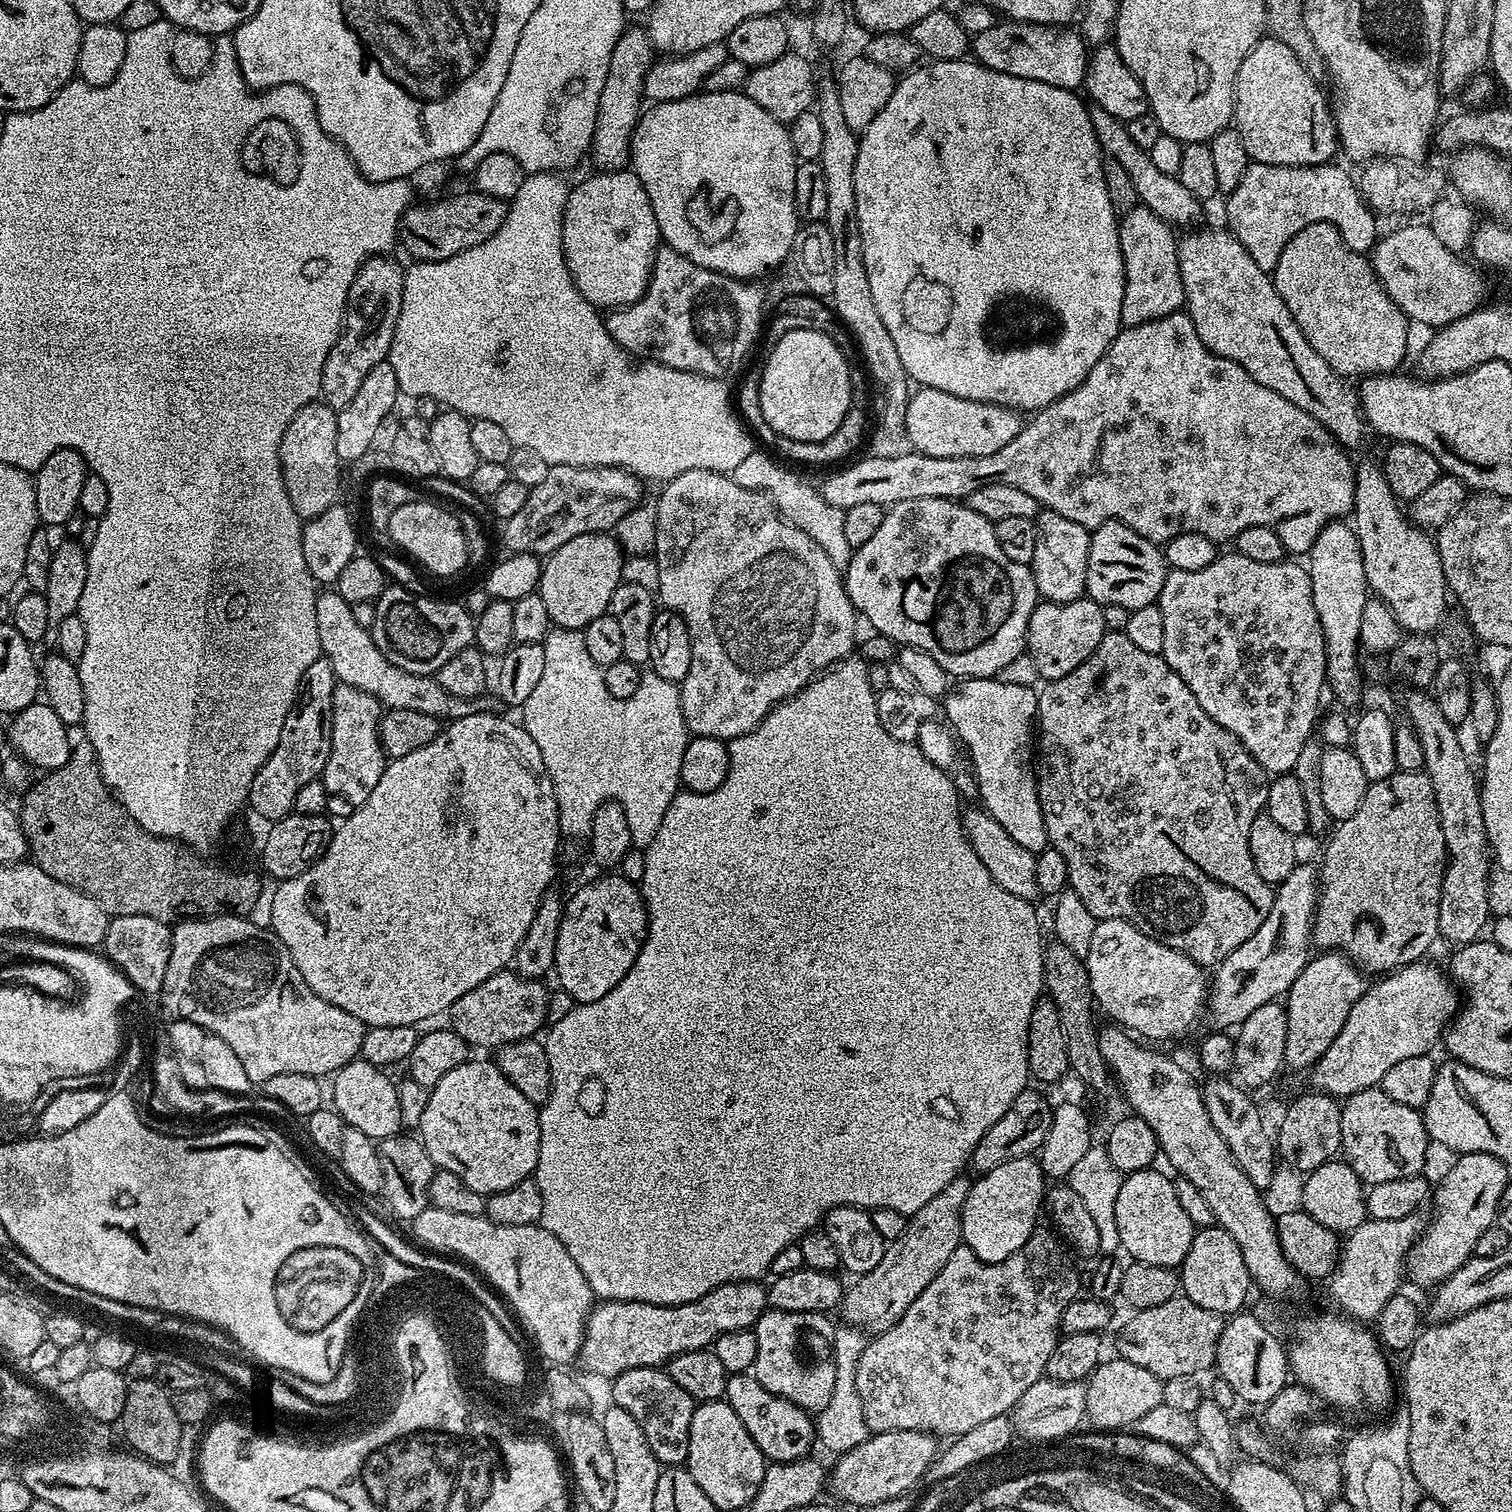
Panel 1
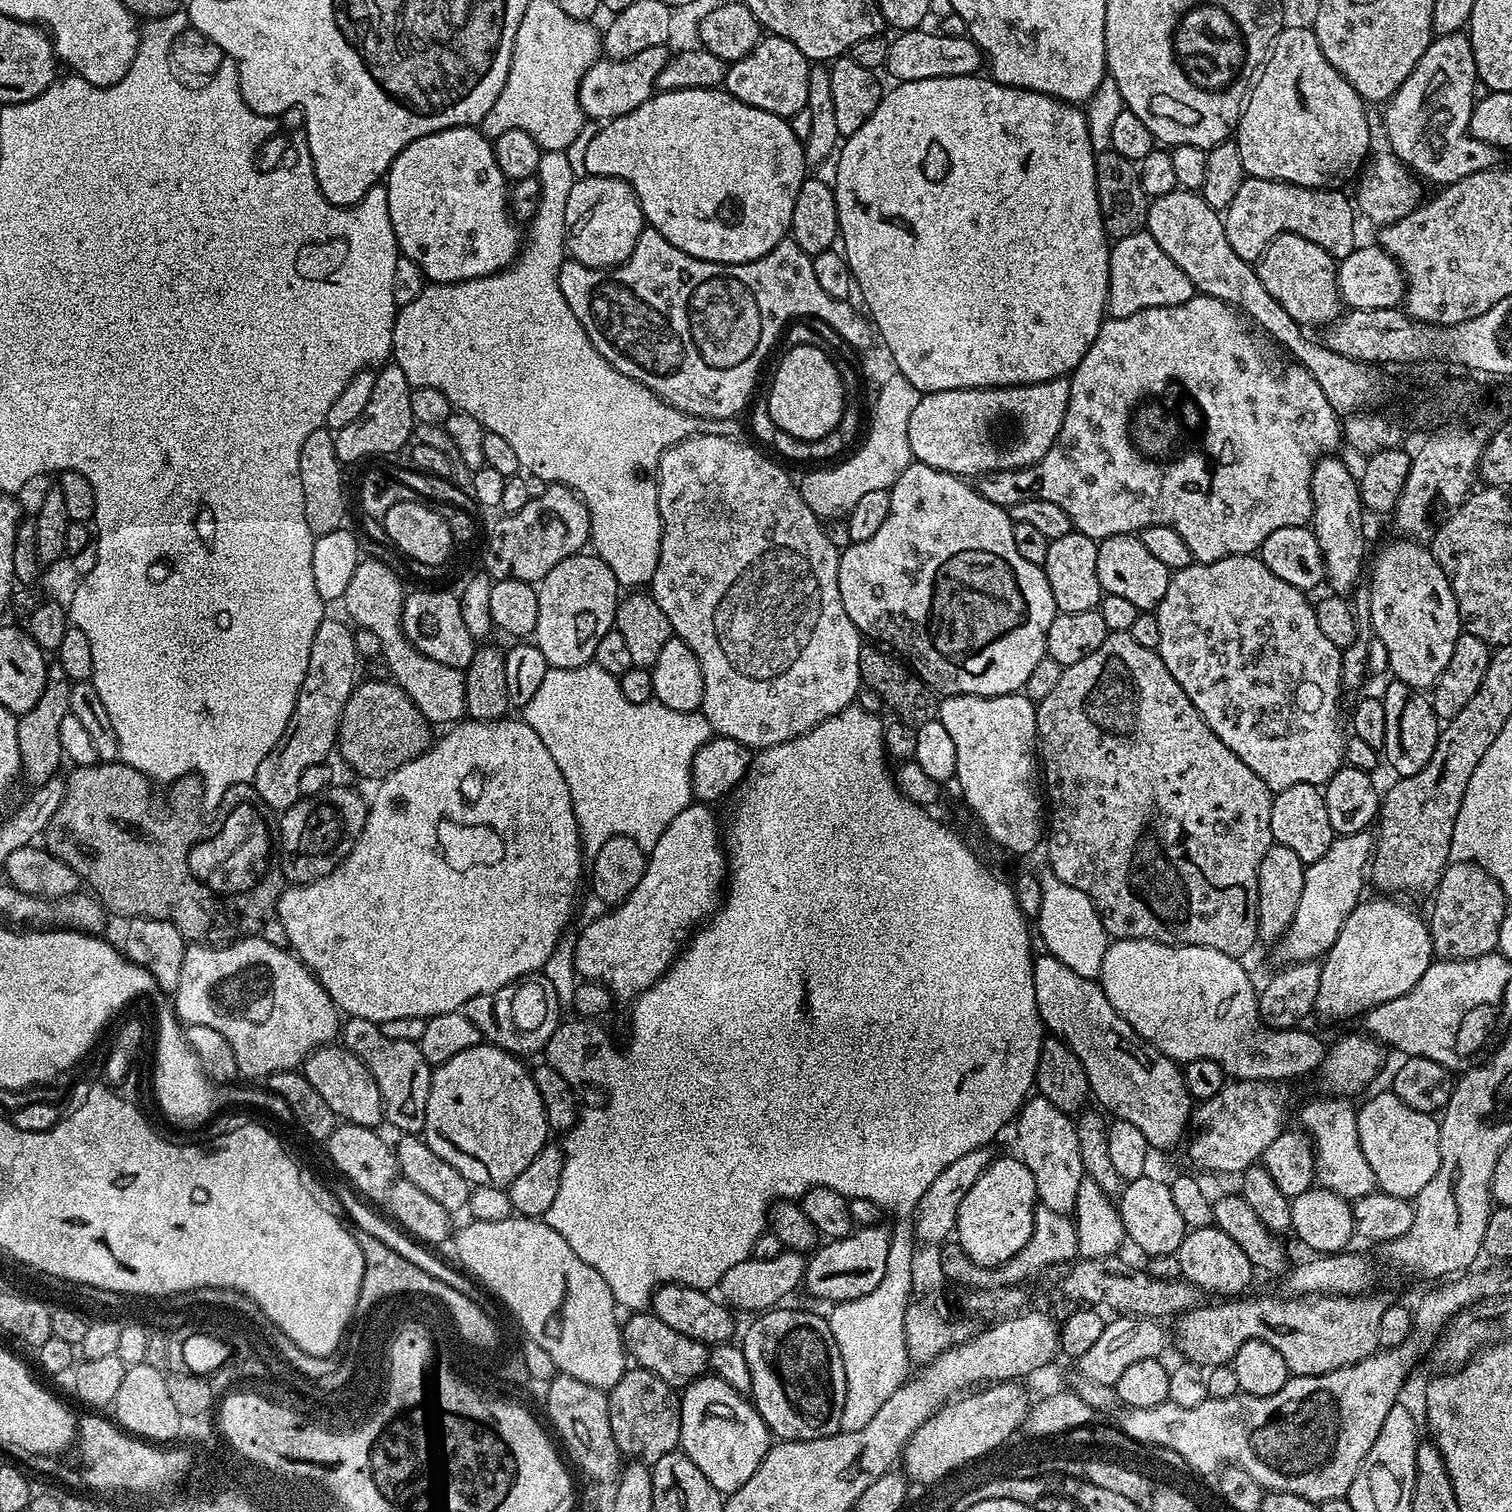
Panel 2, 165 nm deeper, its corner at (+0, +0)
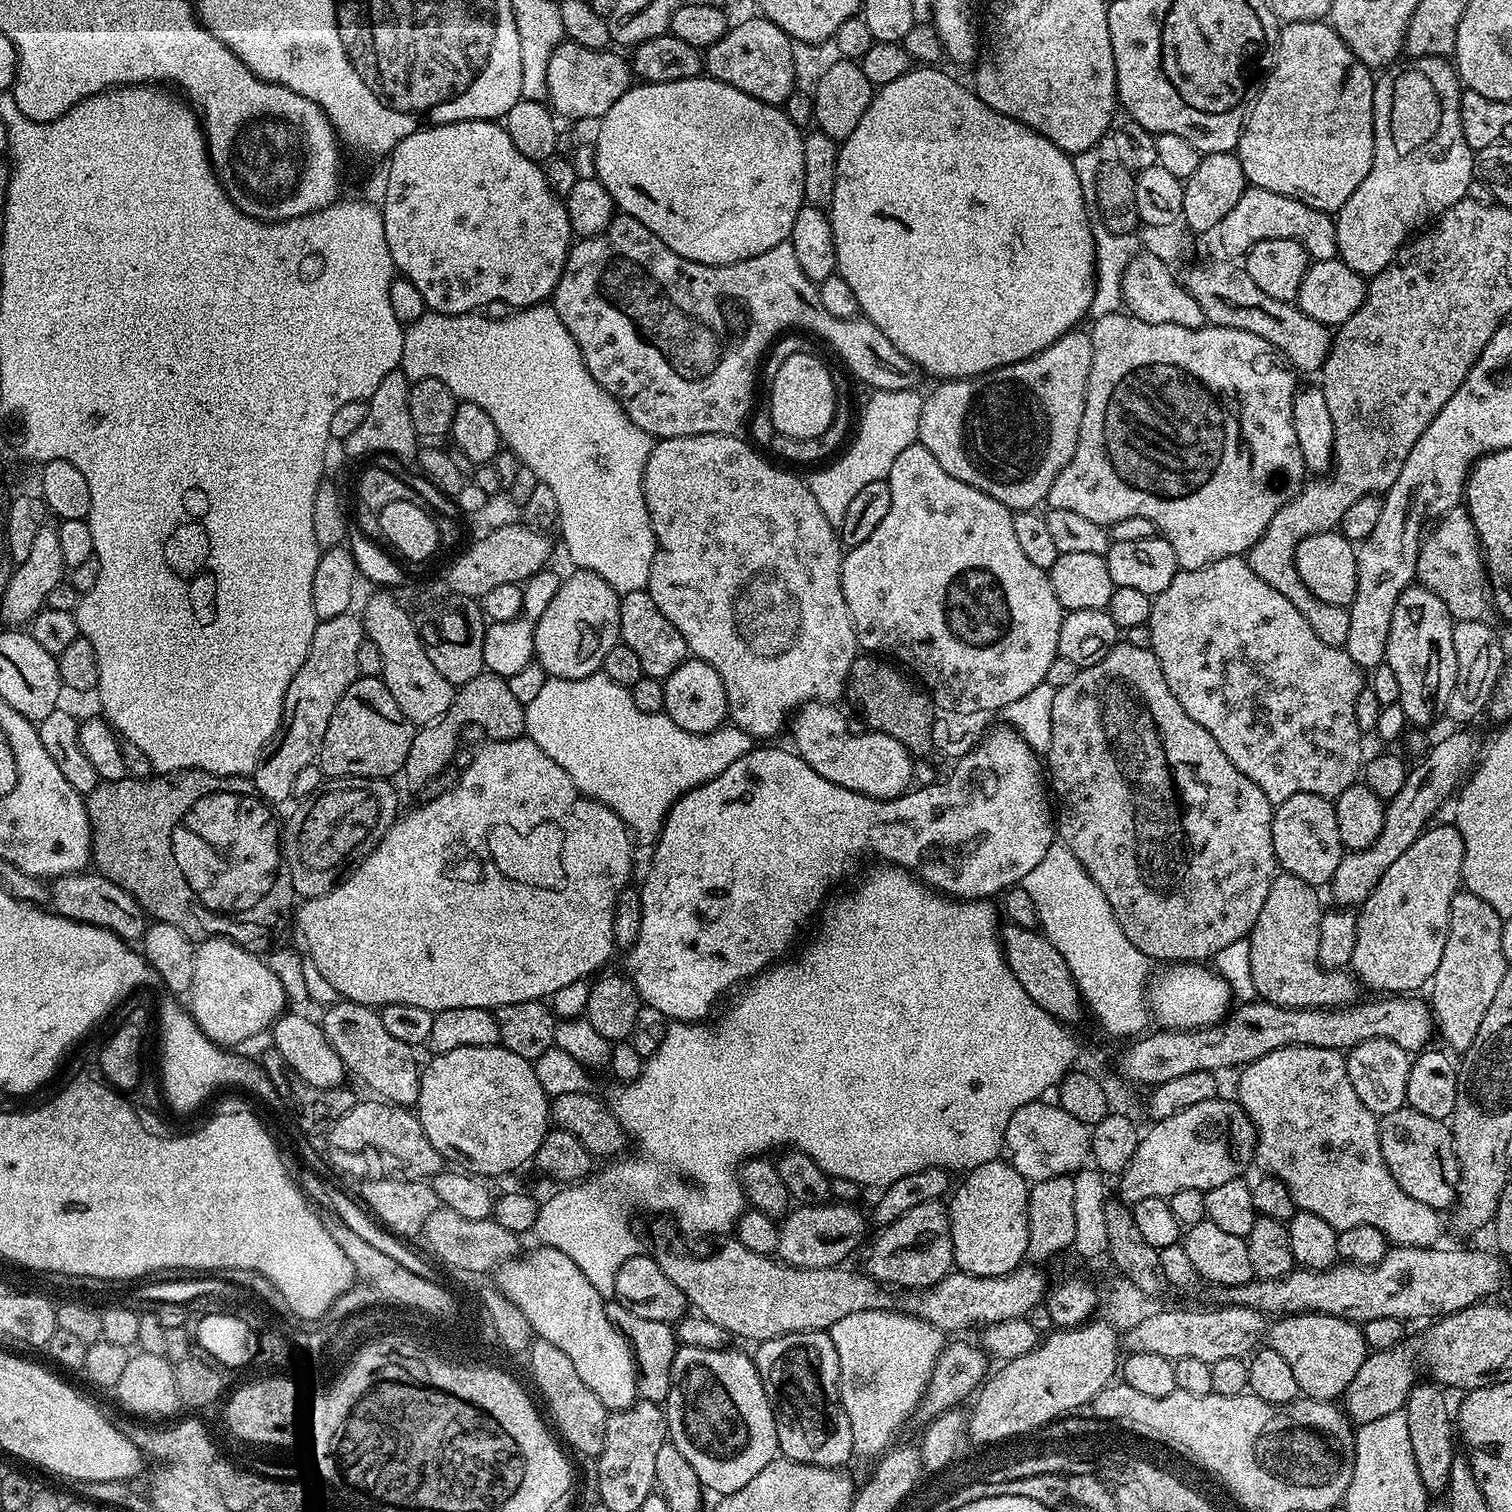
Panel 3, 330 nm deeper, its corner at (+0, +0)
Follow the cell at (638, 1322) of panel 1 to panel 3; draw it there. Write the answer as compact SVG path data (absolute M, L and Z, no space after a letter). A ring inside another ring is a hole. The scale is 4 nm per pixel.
M839 1202L801 1204L793 1207L779 1221L780 1233L775 1255L783 1264L789 1264L795 1268L834 1268L843 1265L847 1261L844 1259L859 1246L860 1239L864 1236L864 1216L858 1209L856 1204L841 1204Z

